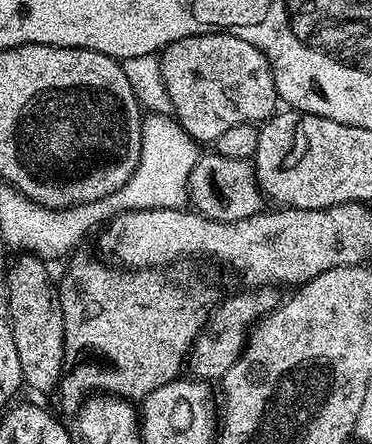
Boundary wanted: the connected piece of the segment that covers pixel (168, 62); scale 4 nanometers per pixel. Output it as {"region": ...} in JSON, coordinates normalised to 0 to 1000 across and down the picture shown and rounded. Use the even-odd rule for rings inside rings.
{"region":[[[538,72],[530,81],[481,86],[430,119],[438,189],[460,221],[462,259],[489,293],[532,320],[581,320],[589,302],[610,302],[621,284],[691,279],[747,250],[739,176],[723,135],[675,95],[608,72]]]}

